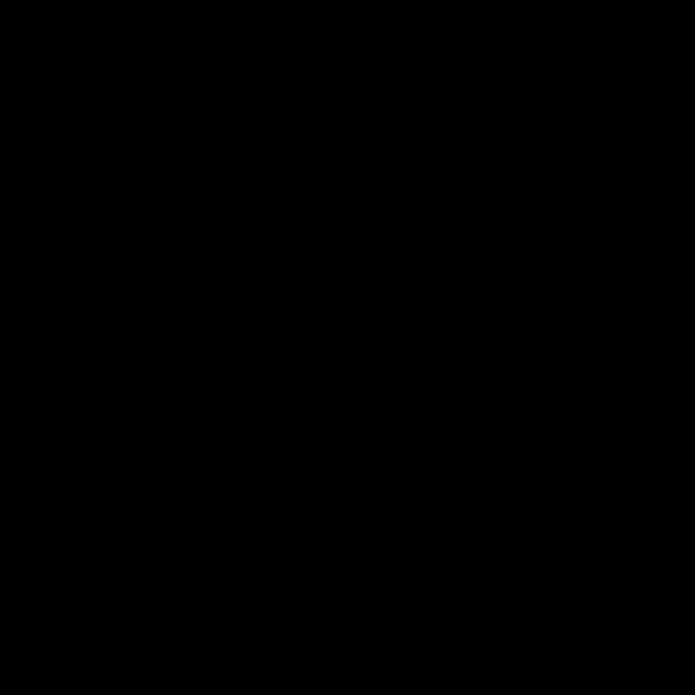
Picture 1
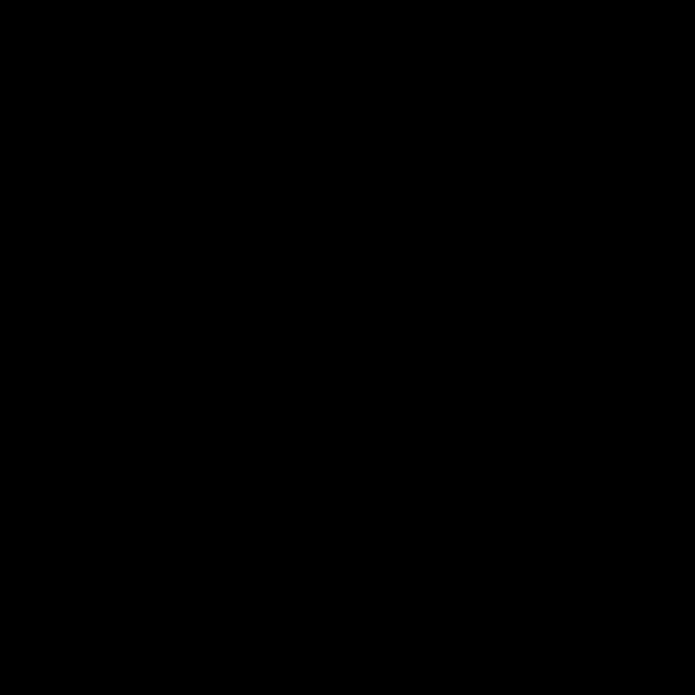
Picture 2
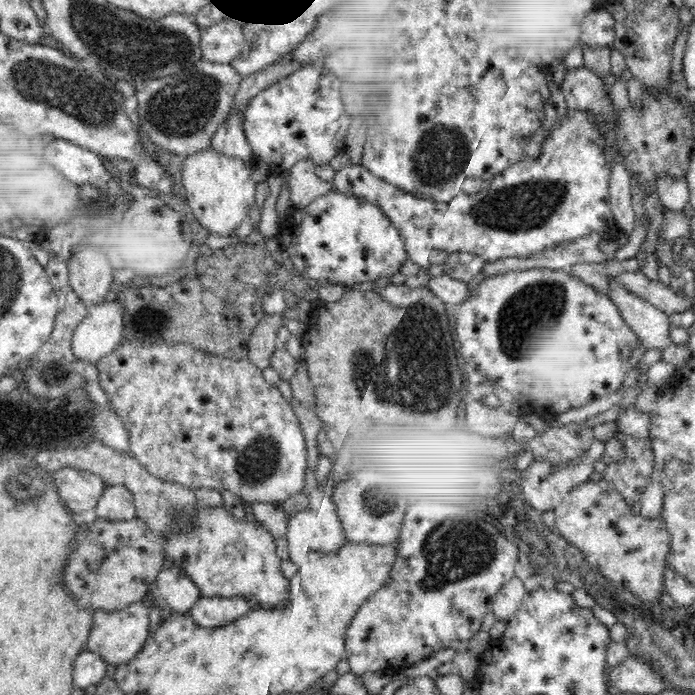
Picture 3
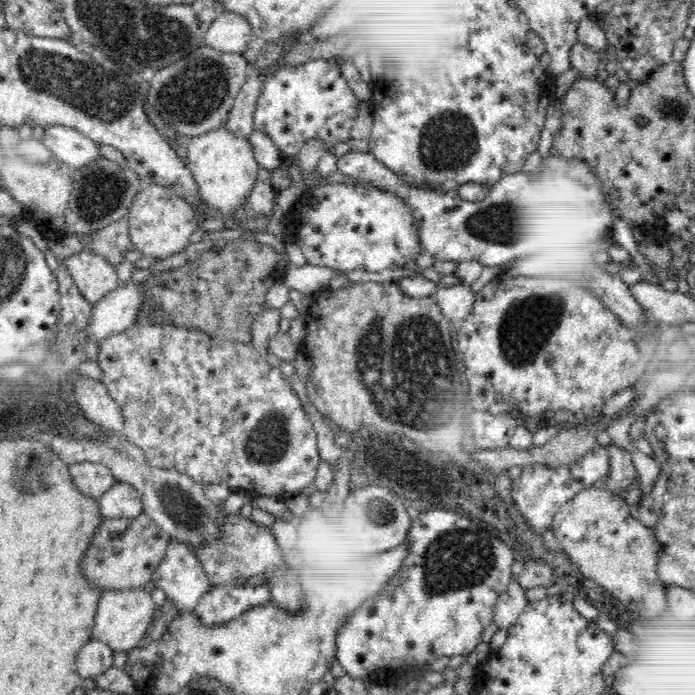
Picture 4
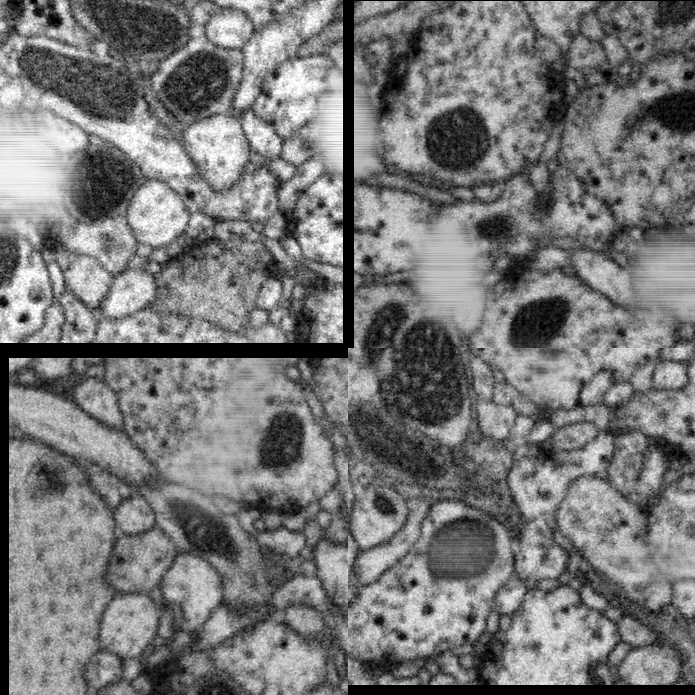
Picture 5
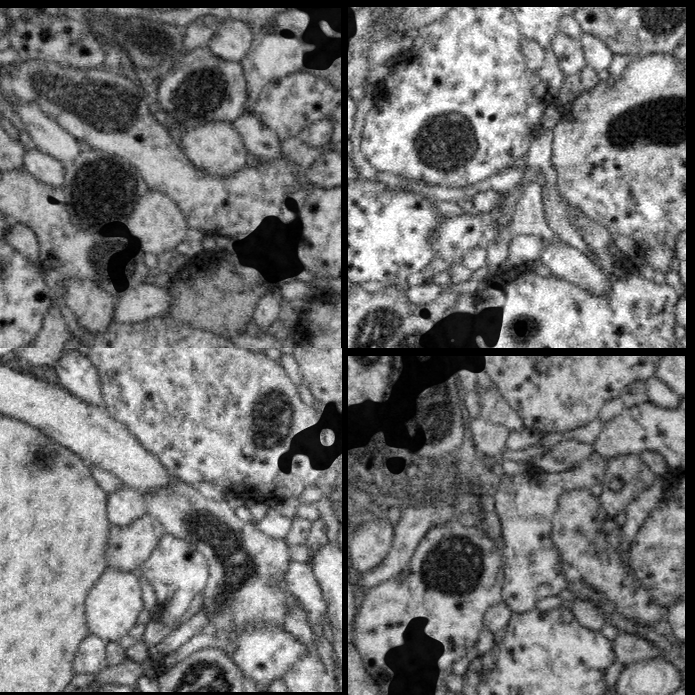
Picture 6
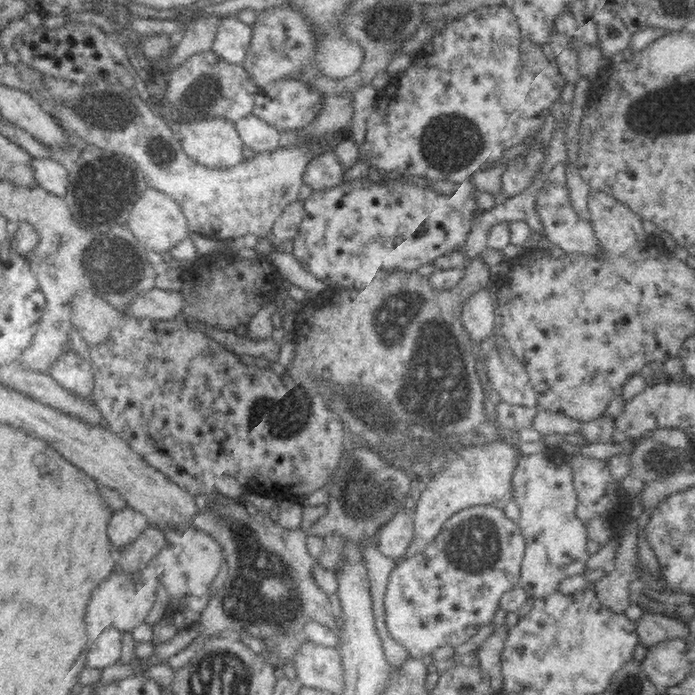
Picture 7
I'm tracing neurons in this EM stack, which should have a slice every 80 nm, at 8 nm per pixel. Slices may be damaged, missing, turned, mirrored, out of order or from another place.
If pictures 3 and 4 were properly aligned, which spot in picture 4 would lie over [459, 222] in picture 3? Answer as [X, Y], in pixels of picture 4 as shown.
[455, 232]

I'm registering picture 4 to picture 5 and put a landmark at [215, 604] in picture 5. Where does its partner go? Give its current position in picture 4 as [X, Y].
[207, 594]

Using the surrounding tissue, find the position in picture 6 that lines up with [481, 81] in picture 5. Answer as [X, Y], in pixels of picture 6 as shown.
[466, 88]

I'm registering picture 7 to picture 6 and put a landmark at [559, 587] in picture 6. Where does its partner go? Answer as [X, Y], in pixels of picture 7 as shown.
[577, 569]

